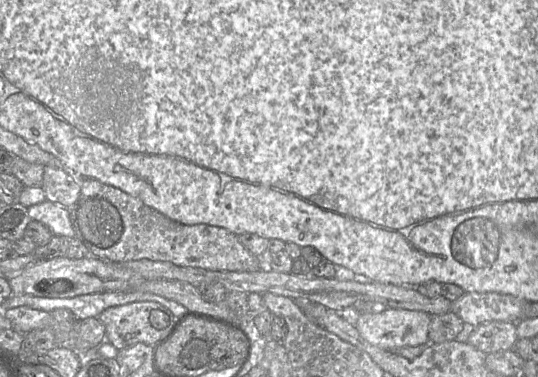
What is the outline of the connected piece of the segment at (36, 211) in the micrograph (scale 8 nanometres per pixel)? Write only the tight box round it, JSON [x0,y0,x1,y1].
[28,200,75,237]

